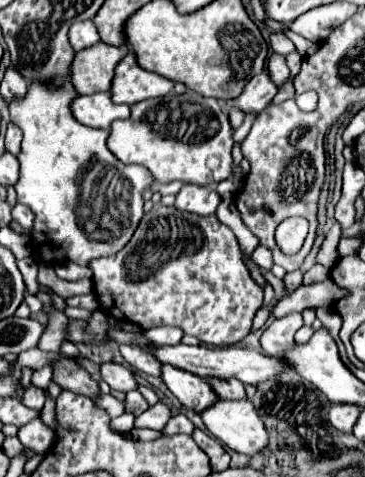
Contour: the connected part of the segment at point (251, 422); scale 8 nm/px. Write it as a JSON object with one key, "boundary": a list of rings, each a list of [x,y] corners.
{"boundary":[[[249,398],[245,400],[217,400],[211,408],[207,408],[207,412],[201,412],[201,418],[207,426],[207,430],[225,446],[229,446],[231,450],[243,452],[247,456],[253,456],[255,452],[263,450],[267,446],[267,430],[263,420],[259,418],[259,414],[253,408],[253,402]]]}

